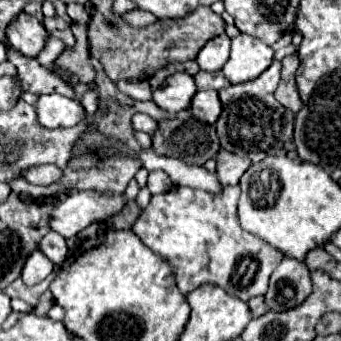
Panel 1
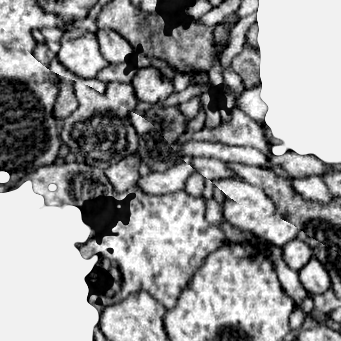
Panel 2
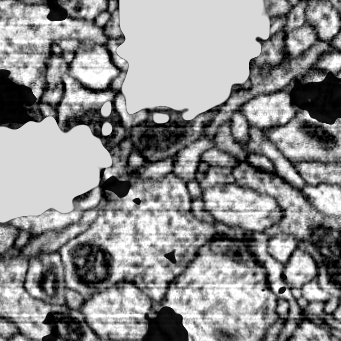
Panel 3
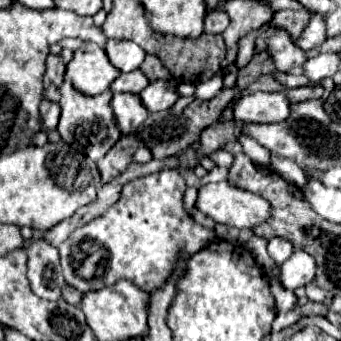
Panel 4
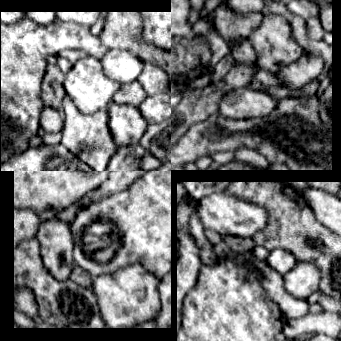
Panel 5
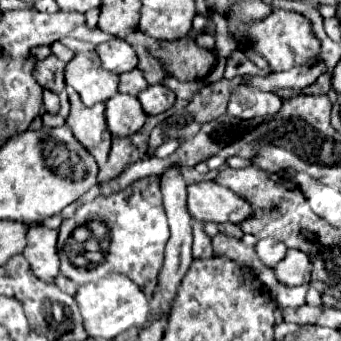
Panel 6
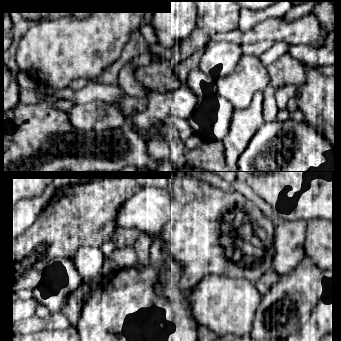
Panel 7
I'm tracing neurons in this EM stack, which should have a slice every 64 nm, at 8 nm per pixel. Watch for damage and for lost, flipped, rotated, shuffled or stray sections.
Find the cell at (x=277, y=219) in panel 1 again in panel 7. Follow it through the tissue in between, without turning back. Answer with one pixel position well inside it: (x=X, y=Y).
(x=288, y=164)

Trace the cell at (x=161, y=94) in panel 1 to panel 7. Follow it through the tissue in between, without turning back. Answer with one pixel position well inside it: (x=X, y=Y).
(x=180, y=102)

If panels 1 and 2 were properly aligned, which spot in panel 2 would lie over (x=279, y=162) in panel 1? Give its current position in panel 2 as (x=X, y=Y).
(x=73, y=171)

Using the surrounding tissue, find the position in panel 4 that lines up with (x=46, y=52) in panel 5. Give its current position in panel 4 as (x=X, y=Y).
(x=46, y=41)

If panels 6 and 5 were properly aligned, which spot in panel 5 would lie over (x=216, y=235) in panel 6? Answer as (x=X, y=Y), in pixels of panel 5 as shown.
(x=222, y=246)

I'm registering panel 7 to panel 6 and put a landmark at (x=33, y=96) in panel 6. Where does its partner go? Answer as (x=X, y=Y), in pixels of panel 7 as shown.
(x=300, y=97)

